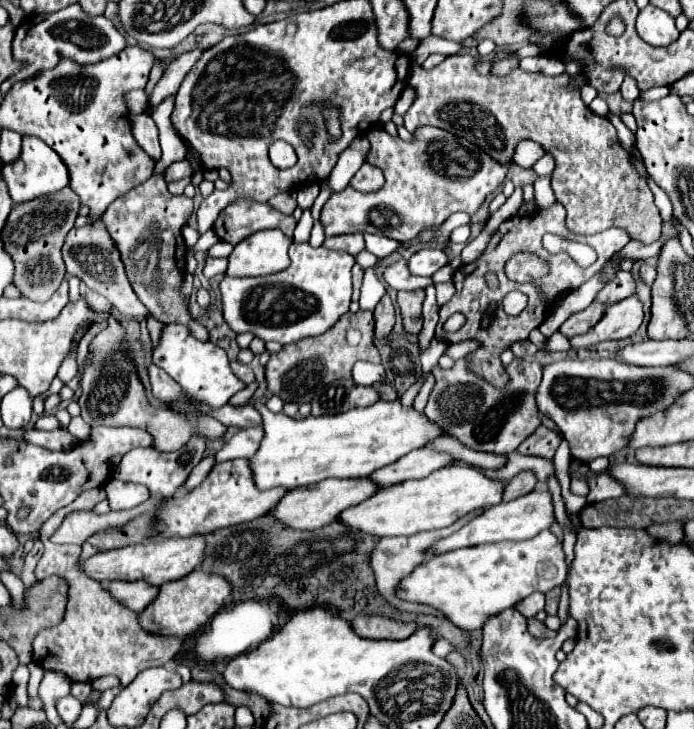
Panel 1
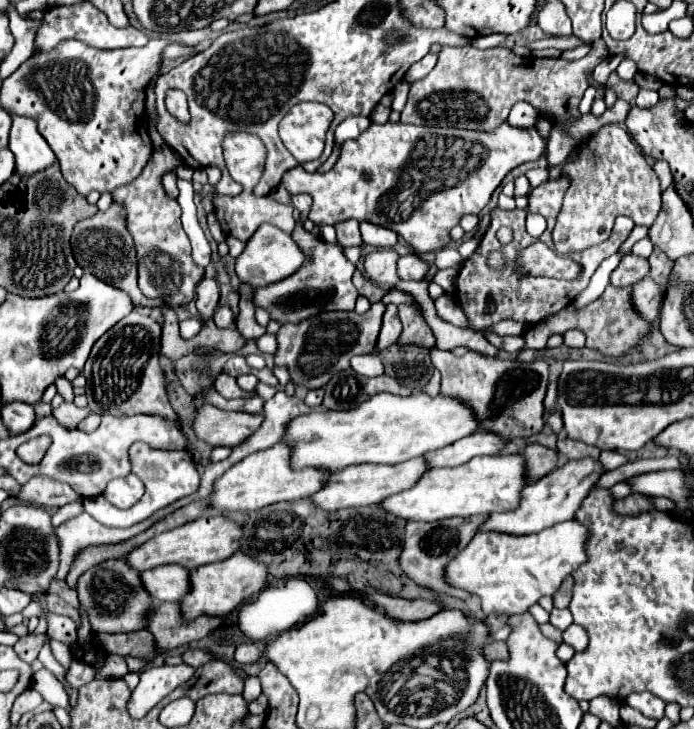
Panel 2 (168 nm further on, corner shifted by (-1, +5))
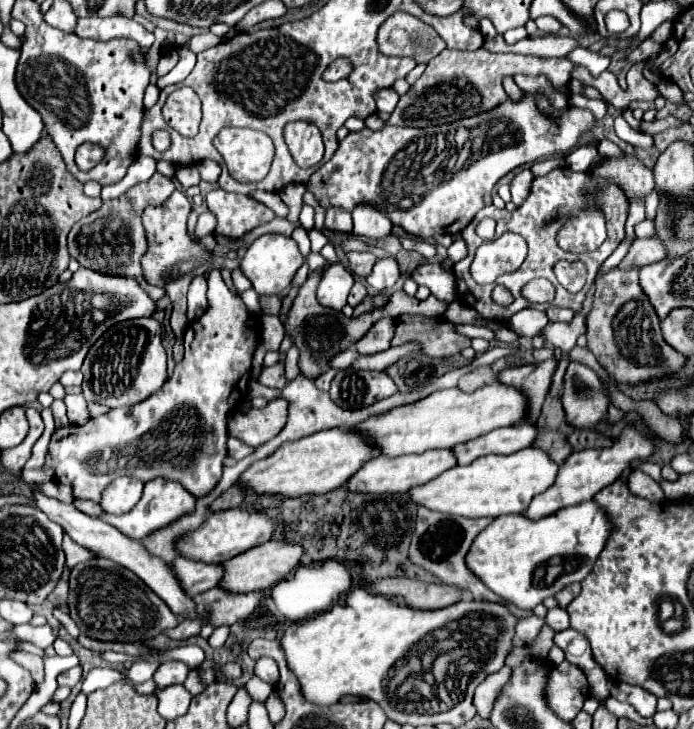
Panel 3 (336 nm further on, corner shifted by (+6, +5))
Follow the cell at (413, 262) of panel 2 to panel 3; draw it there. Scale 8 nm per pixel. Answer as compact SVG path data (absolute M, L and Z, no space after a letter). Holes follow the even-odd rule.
M382 258L376 262L376 266L370 272L370 278L366 278L366 282L376 290L388 290L396 284L400 274L402 274L400 264L394 258Z

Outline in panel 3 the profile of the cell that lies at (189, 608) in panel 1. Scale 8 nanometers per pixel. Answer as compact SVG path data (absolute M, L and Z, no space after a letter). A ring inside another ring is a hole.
M266 542L260 546L254 546L230 560L226 564L222 562L220 566L226 566L226 574L222 574L222 582L218 582L220 590L230 590L230 594L248 594L248 592L258 592L274 586L280 582L290 570L294 570L300 562L302 548L298 544L284 544L284 542Z

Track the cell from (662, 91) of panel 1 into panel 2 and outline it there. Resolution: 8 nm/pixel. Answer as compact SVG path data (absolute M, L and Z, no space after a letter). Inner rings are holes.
M640 89L636 98L636 105L640 108L652 108L659 101L657 91Z

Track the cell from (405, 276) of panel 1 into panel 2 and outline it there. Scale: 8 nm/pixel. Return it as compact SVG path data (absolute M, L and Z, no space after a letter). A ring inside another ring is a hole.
M373 250L365 256L365 274L377 284L395 286L399 282L397 278L397 258L399 254L395 250Z

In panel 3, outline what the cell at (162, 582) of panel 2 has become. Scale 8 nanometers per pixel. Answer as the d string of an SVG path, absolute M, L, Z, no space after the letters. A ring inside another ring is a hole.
M176 558L170 568L174 570L174 576L178 582L182 582L182 588L186 588L186 594L196 596L200 592L206 592L218 584L222 578L222 568L218 564L204 564L194 562L190 558Z

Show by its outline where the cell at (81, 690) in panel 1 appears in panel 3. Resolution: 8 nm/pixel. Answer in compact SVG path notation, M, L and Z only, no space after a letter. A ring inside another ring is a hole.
M82 666L70 668L70 670L66 670L66 672L62 672L58 676L58 684L60 686L68 686L68 688L74 688L80 680L82 680Z

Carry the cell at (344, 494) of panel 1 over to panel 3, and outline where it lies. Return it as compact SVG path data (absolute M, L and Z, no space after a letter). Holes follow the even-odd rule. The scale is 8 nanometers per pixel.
M428 450L424 454L406 454L398 458L370 458L362 464L362 468L344 484L348 492L354 494L398 494L408 492L418 484L426 484L432 478L440 476L444 470L456 466L456 458L450 450Z

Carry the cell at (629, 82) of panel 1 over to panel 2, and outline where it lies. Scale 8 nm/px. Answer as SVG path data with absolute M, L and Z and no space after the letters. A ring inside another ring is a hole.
M623 60L621 64L619 64L619 68L617 68L617 74L621 76L621 80L633 80L633 76L637 74L637 66L635 66L635 62L633 60Z

